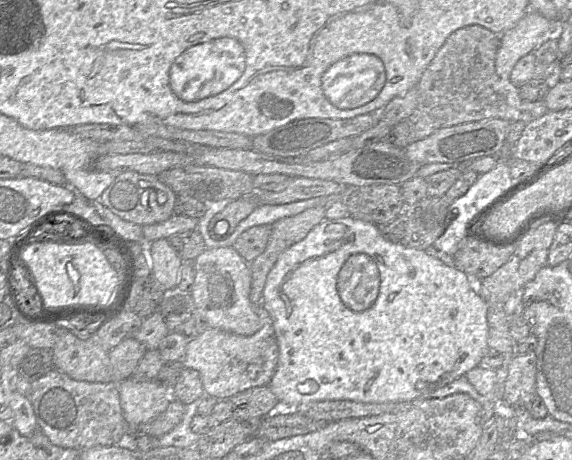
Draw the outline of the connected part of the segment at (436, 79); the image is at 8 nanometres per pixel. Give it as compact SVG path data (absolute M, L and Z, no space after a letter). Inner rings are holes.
M470 25L454 31L417 84L417 115L429 115L441 128L491 118L527 124L546 114L549 110L544 101L523 100L519 87L496 73L499 46L500 35L482 26Z

